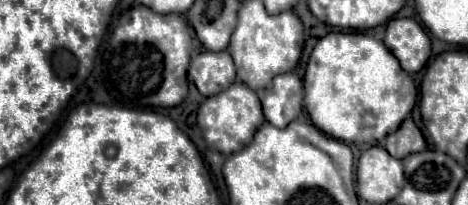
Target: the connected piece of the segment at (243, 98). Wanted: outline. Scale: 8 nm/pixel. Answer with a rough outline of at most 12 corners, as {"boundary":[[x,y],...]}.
{"boundary":[[243,83],[207,97],[202,135],[223,155],[247,147],[263,125],[259,97]]}

